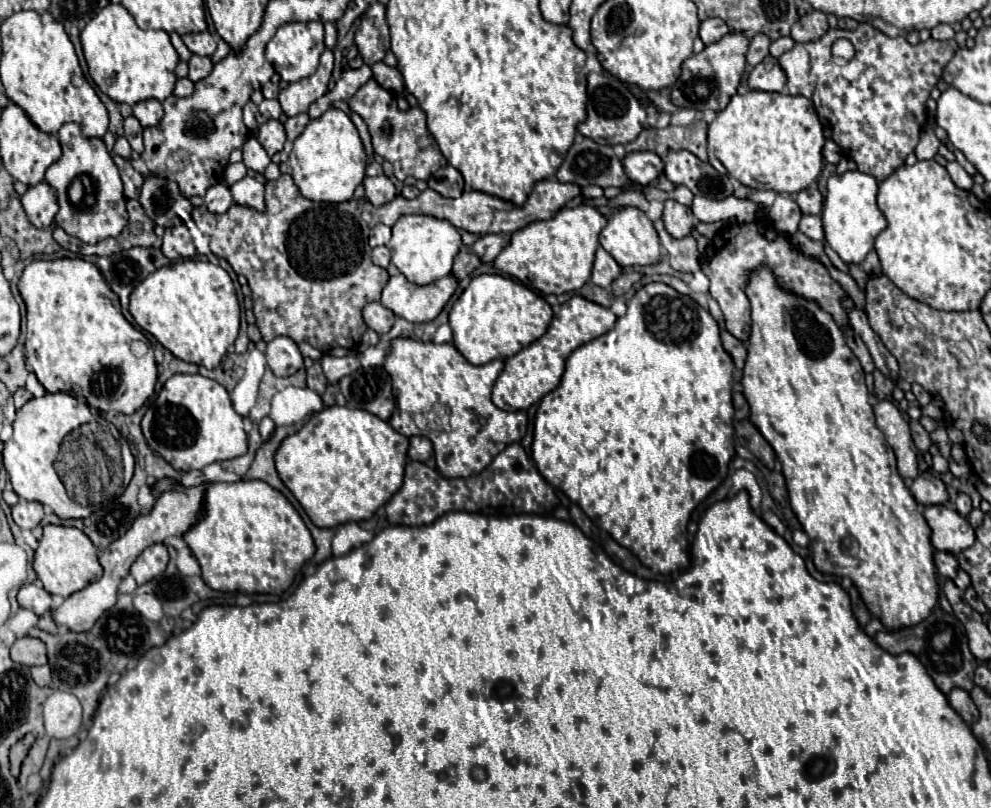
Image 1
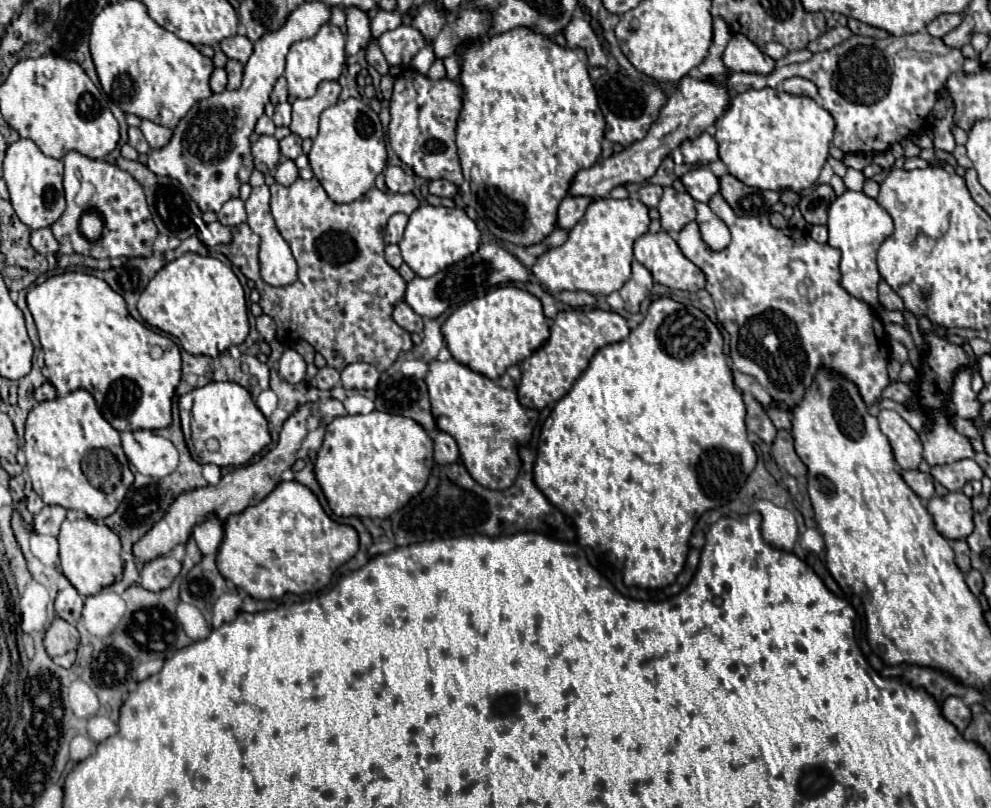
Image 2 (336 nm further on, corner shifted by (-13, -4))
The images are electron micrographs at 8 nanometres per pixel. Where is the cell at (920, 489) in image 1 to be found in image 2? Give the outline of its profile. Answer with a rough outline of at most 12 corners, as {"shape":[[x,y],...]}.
{"shape":[[920,470],[902,478],[924,502],[934,496],[934,478]]}

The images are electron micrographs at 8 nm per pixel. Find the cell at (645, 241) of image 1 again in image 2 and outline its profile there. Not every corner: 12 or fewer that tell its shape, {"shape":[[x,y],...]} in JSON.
{"shape":[[668,232],[642,234],[634,258],[668,288],[694,292],[704,274]]}

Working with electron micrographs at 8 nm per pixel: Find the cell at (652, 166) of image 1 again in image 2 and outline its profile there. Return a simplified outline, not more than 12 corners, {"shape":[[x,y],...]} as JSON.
{"shape":[[704,166],[682,178],[686,192],[708,202],[718,190],[718,178]]}

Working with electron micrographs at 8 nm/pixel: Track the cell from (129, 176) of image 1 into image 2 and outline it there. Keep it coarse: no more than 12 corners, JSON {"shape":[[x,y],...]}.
{"shape":[[116,164],[144,188],[160,234],[196,234],[202,212],[180,182],[144,164]]}

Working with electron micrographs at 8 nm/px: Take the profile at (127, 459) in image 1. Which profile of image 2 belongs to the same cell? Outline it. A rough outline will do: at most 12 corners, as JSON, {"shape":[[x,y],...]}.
{"shape":[[86,390],[40,402],[25,466],[44,504],[110,516],[134,475]]}

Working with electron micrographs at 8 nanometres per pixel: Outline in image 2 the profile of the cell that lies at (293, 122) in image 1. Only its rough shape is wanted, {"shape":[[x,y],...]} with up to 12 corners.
{"shape":[[298,134],[280,140],[280,152],[294,160],[302,154],[302,138]]}

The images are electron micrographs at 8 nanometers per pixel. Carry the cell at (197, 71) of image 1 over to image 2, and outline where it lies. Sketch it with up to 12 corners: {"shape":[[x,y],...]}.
{"shape":[[226,62],[228,90],[236,90],[242,80],[244,64]]}

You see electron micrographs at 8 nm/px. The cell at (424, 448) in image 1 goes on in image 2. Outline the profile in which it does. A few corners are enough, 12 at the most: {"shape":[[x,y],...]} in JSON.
{"shape":[[450,434],[434,436],[436,464],[458,460],[458,446]]}

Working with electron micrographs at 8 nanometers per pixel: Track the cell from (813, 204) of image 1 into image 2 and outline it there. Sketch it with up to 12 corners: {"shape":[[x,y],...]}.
{"shape":[[818,184],[800,200],[808,224],[826,224],[836,198],[830,184]]}

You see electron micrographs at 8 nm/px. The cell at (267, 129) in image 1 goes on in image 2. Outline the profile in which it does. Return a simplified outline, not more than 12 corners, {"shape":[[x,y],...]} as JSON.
{"shape":[[260,136],[252,144],[254,164],[272,172],[280,162],[274,136]]}

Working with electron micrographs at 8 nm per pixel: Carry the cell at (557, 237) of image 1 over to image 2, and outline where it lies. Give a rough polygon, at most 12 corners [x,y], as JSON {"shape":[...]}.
{"shape":[[594,198],[530,270],[552,294],[604,298],[648,232],[640,200]]}

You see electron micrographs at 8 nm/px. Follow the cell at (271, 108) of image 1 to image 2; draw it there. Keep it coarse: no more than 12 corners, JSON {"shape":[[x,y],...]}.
{"shape":[[278,104],[272,120],[290,126],[290,104]]}

